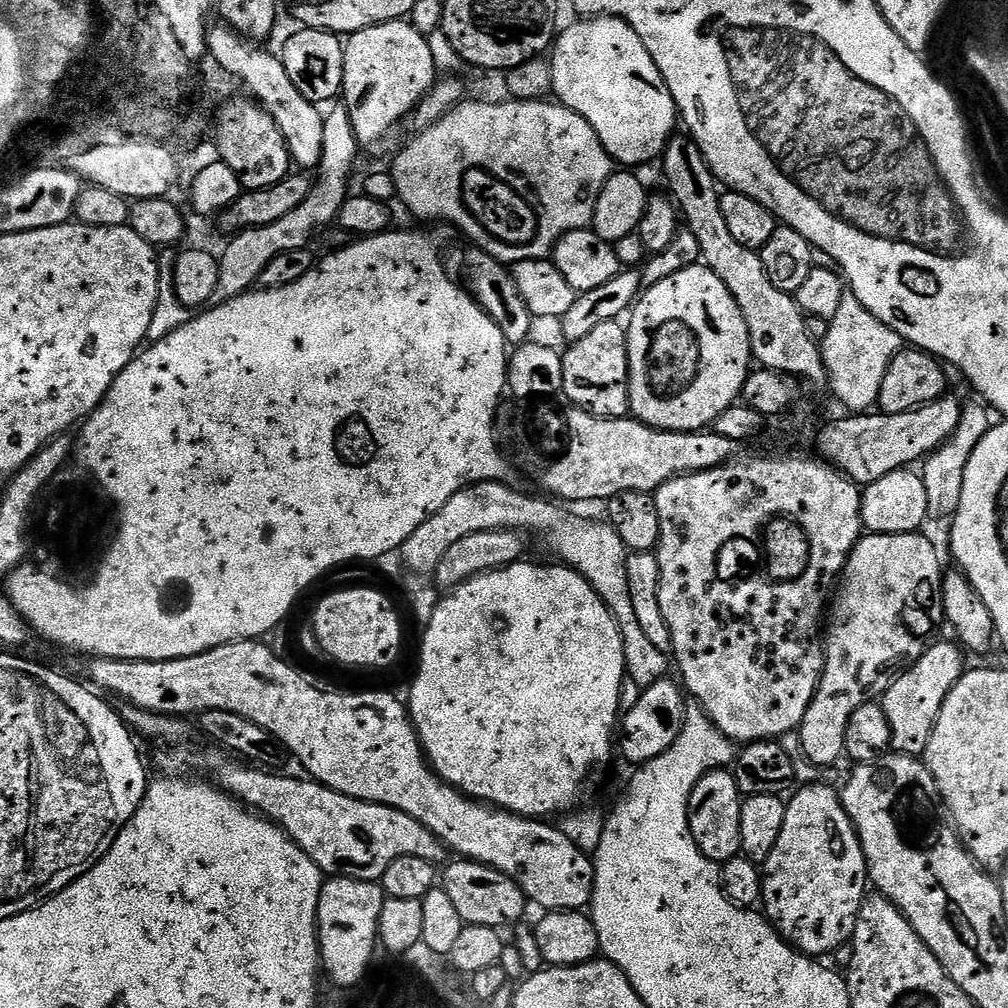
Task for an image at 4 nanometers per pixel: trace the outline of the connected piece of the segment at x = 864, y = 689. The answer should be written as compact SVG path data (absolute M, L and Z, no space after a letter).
M878 532L875 535L861 535L860 541L852 547L852 552L848 556L838 581L838 591L831 601L830 611L826 616L826 631L822 636L824 641L822 678L816 696L806 710L806 718L802 718L798 729L802 750L806 754L809 765L817 764L820 768L828 768L831 764L838 763L840 756L842 760L845 755L846 726L850 726L850 718L854 710L858 710L864 704L879 701L888 685L904 669L918 662L918 658L922 658L926 641L929 639L927 636L936 627L939 629L945 623L943 589L940 556L924 534Z

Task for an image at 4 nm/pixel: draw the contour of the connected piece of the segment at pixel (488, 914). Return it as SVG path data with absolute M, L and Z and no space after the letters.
M463 858L453 859L448 869L443 869L442 886L446 894L454 902L458 914L462 914L465 924L490 926L497 930L503 929L503 924L515 925L524 912L526 897L524 891L504 872L494 870L485 864L475 864L473 860Z

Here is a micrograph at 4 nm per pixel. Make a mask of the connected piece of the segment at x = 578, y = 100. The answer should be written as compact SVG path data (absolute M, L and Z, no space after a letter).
M593 16L577 21L577 24L570 25L565 32L563 29L555 37L550 49L552 96L590 122L602 146L617 165L632 166L628 164L659 161L670 137L677 131L678 113L658 66L654 66L646 46L642 46L642 38L638 38L631 26L618 16Z

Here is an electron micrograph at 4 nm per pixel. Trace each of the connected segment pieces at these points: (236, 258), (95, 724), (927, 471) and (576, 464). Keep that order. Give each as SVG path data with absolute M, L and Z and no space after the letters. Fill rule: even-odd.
M343 102L333 103L331 107L324 112L322 158L318 165L320 177L315 177L310 194L302 202L302 206L294 206L294 210L290 210L290 214L278 218L278 222L270 222L266 226L258 226L257 228L245 228L237 231L235 235L233 235L236 237L225 246L224 253L219 253L218 256L220 262L220 269L218 270L218 290L214 290L214 294L212 295L211 303L213 305L225 304L228 300L238 299L243 292L253 291L253 289L259 285L262 270L266 270L266 266L273 258L278 258L278 254L286 254L286 250L308 248L309 245L311 245L312 235L314 235L315 232L322 231L327 224L335 225L337 223L344 201L347 200L350 195L348 179L352 176L352 163L356 160L356 151L358 151L358 145L356 143L354 130L350 126L348 108Z
M36 663L36 680L44 680L48 688L56 688L80 716L88 716L88 728L92 728L92 740L96 740L96 748L100 748L100 760L104 760L104 772L108 772L108 788L112 788L112 800L116 800L116 812L129 820L144 801L144 795L150 783L150 775L144 769L144 760L136 749L137 741L127 724L120 719L117 709L107 704L103 695L97 694L91 687L83 688L76 680L47 668L43 663ZM128 768L132 768L132 796L128 796Z
M966 402L961 407L959 424L955 428L955 434L952 435L951 439L923 461L920 473L926 489L927 514L931 521L944 518L948 520L956 515L956 510L961 504L962 482L965 478L966 462L969 461L974 447L992 427L989 416L991 413L987 410L987 407L983 403L974 402L968 404Z
M573 407L568 414L572 429L571 455L546 481L546 487L557 492L564 502L606 502L623 492L654 494L676 476L721 468L737 455L737 441L722 438L714 430L671 432L651 428L635 418L612 420L609 416L595 416L577 407Z

